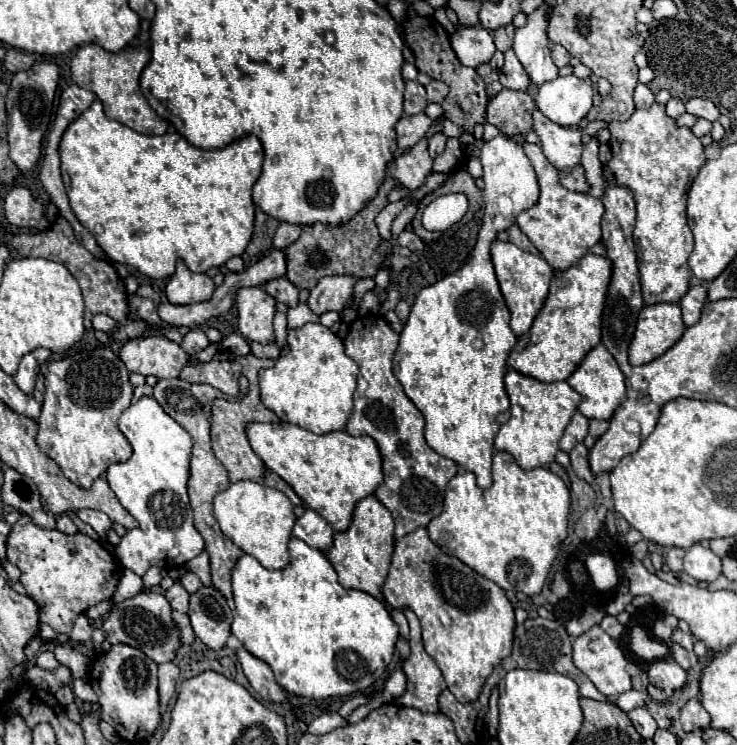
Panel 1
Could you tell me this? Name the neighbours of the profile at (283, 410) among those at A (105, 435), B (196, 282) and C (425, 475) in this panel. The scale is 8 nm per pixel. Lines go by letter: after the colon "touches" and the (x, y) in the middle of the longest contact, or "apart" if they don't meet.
A: apart
B: apart
C: touches (355, 382)

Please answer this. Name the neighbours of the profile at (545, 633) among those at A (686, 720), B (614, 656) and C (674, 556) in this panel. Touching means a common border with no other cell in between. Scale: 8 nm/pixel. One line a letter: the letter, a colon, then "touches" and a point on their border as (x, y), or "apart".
A: apart
B: touches (586, 675)
C: apart

